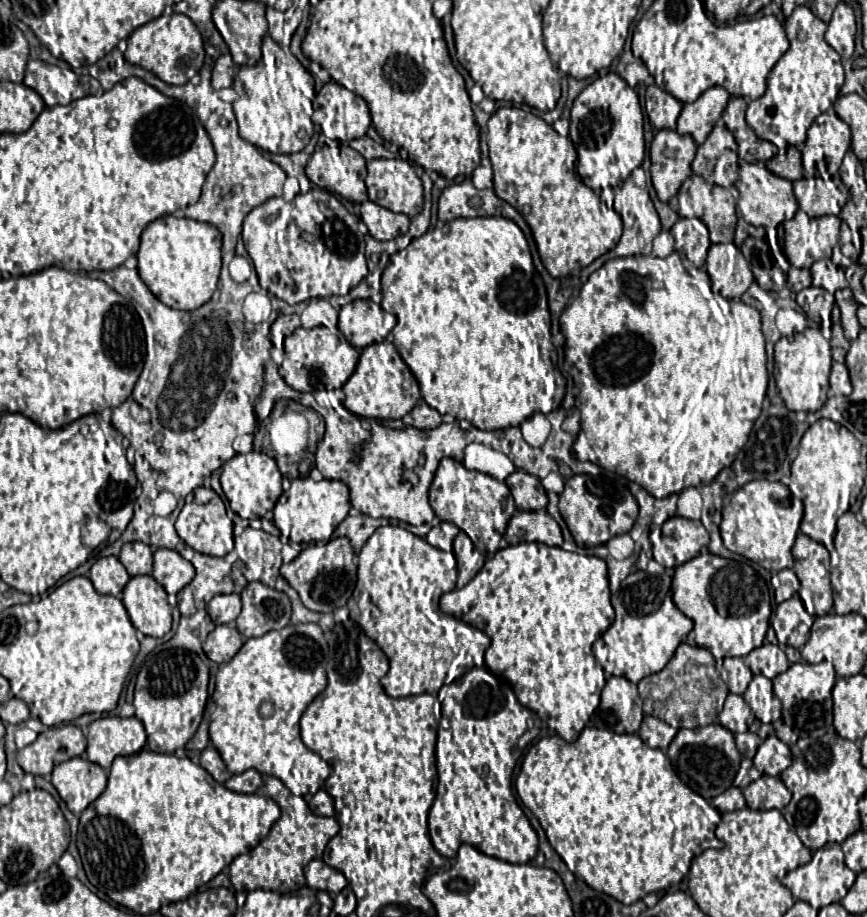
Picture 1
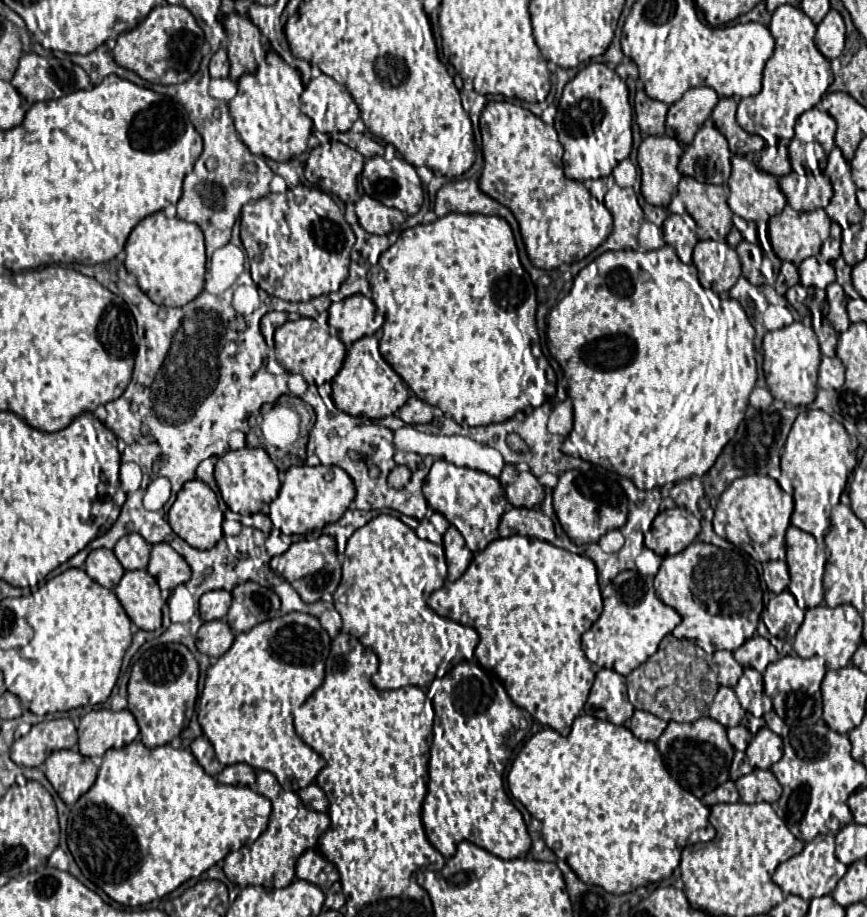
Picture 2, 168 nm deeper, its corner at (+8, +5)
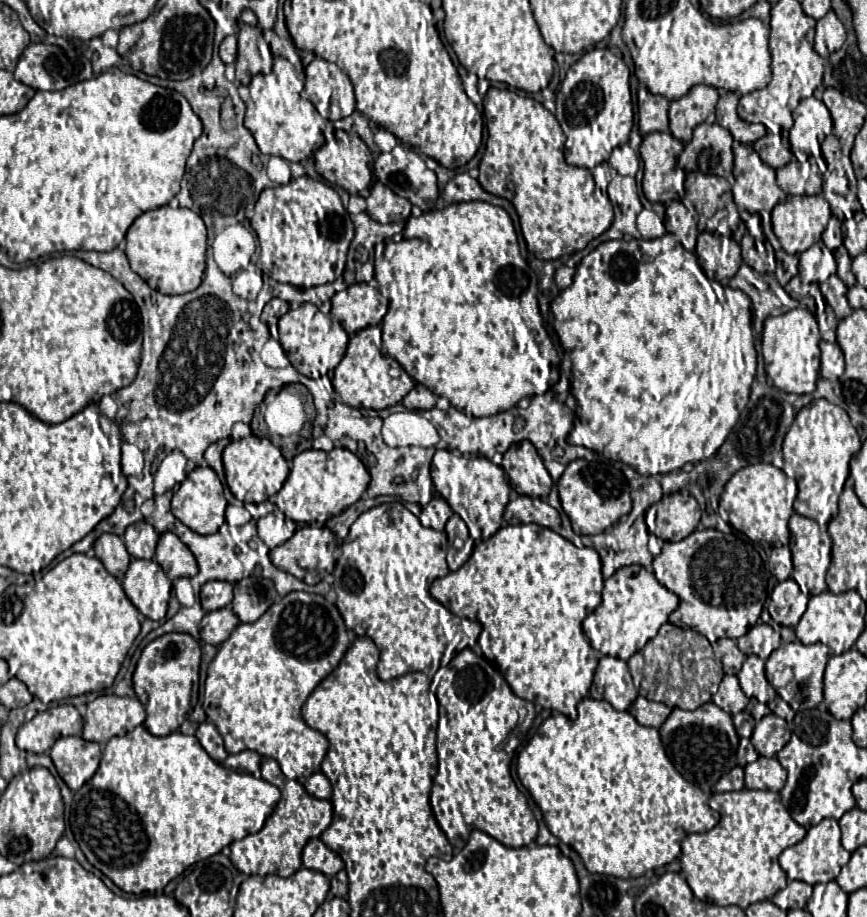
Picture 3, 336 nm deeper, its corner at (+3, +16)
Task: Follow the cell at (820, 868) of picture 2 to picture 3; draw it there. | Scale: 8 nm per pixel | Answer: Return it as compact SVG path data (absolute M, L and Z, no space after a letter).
M826 818L820 824L812 826L802 842L786 848L780 854L780 866L786 872L786 876L790 880L802 880L808 884L818 884L818 882L826 884L830 880L836 880L836 876L840 874L840 868L848 860L850 860L850 852L846 852L844 846L840 844L840 828L834 818Z

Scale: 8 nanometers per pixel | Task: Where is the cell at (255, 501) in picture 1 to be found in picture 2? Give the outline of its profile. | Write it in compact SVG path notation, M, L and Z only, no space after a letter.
M249 447L227 451L223 457L219 457L219 461L215 463L215 481L227 507L239 515L253 515L257 511L263 511L263 507L277 497L281 487L279 471L269 455L263 449Z

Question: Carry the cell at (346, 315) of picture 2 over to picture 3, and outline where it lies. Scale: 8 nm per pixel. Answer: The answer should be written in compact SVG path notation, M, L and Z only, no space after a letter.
M352 284L331 299L334 314L348 334L376 326L388 311L389 302L370 284Z

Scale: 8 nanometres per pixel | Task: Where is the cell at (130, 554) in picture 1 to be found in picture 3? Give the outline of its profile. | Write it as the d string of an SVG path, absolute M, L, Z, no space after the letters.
M138 522L126 528L124 544L128 548L128 554L134 558L152 558L156 550L158 534L148 522Z

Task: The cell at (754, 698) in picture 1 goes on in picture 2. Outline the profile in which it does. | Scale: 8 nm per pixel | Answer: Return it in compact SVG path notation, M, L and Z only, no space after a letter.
M751 667L743 671L737 687L735 687L737 699L741 707L755 717L763 717L773 709L772 700L763 692L763 677L759 671L753 671Z

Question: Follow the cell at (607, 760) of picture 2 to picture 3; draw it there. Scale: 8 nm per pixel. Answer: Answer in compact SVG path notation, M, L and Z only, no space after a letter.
M584 698L580 704L578 704L578 718L574 722L570 722L566 716L562 714L554 714L550 716L548 720L544 720L544 724L540 726L538 734L534 734L534 738L522 748L522 752L518 754L518 762L516 762L516 772L518 772L518 778L522 782L522 786L532 794L532 798L536 800L536 804L540 806L542 814L544 814L544 820L548 824L548 830L560 838L564 844L572 846L588 872L598 872L598 874L608 874L608 876L618 876L618 878L638 878L642 876L646 870L654 870L654 868L660 868L660 866L666 866L670 864L674 858L678 858L680 854L680 842L684 840L686 834L690 832L706 832L708 830L708 824L712 822L712 810L708 806L708 796L700 790L700 788L694 788L694 784L686 782L678 772L676 768L672 766L672 762L668 760L664 748L662 748L662 740L660 740L660 734L656 728L646 728L646 726L640 726L632 714L628 712L618 712L614 710L610 704L606 704L606 700L592 700L592 698Z

